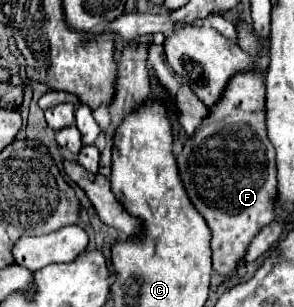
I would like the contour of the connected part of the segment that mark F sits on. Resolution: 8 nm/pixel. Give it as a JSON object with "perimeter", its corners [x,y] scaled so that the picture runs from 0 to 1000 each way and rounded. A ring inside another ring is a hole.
{"perimeter":[[[810,78],[810,150],[823,163],[844,163],[878,221],[891,221],[891,248],[803,248],[782,261],[782,287],[769,287],[755,326],[714,352],[714,378],[673,410],[673,430],[633,456],[619,502],[599,515],[612,547],[612,580],[626,593],[626,612],[667,671],[667,684],[694,704],[707,743],[721,749],[721,853],[728,879],[755,899],[776,899],[810,847],[823,840],[823,821],[837,821],[837,795],[864,775],[864,756],[878,743],[918,730],[925,717],[925,645],[939,638],[939,528],[932,528],[932,476],[918,469],[905,443],[905,352],[898,352],[898,300],[891,274],[905,254],[905,182],[878,182],[878,124],[864,98],[850,98],[837,78]]]}

